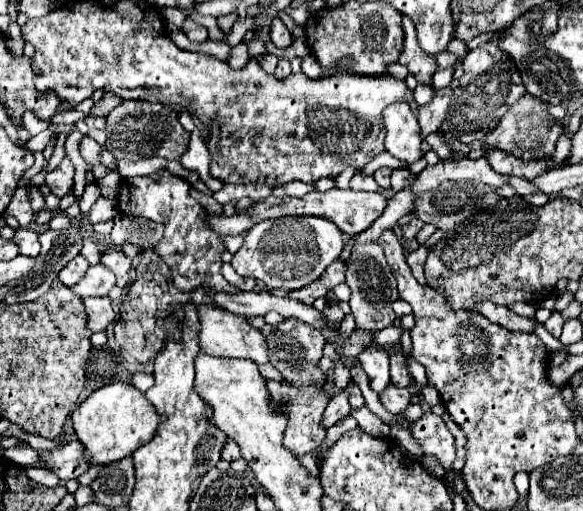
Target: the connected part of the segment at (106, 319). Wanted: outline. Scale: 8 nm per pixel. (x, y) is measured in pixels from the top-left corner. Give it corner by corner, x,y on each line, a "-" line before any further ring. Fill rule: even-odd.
88,297
84,299
86,317
88,317
88,329
90,331
104,331
114,321
114,309
112,301
108,297

